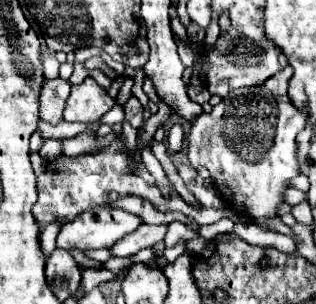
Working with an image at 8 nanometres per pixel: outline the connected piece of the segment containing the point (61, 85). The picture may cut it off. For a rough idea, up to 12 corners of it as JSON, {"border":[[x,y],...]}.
{"border":[[64,79],[44,83],[40,119],[58,125],[70,95]]}

